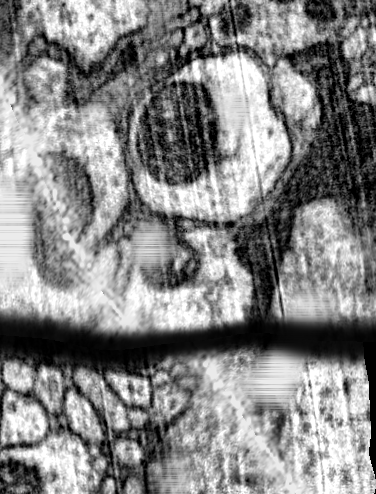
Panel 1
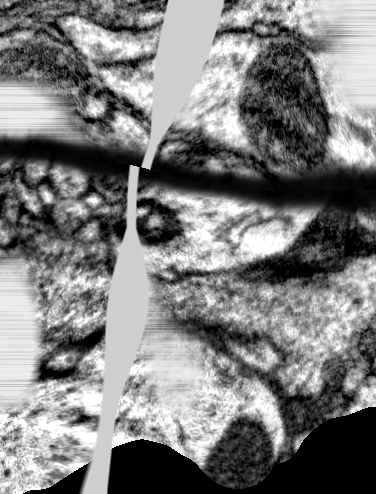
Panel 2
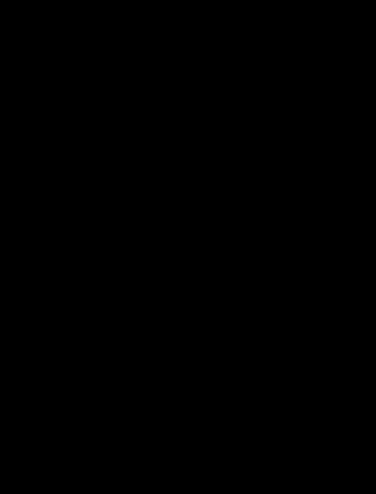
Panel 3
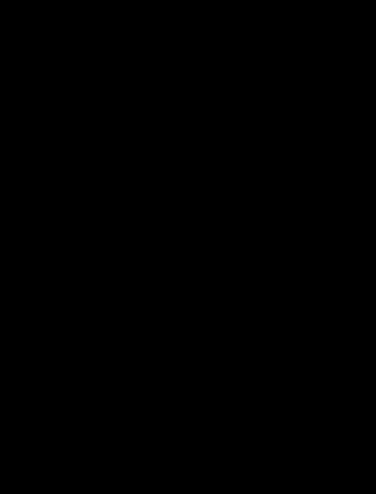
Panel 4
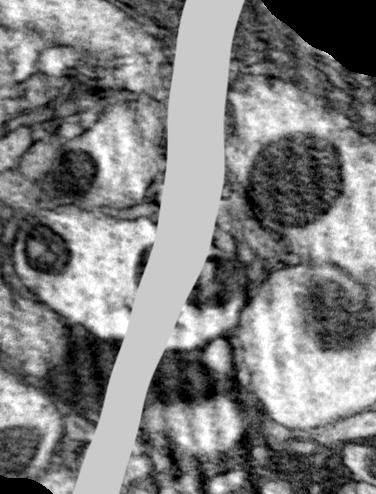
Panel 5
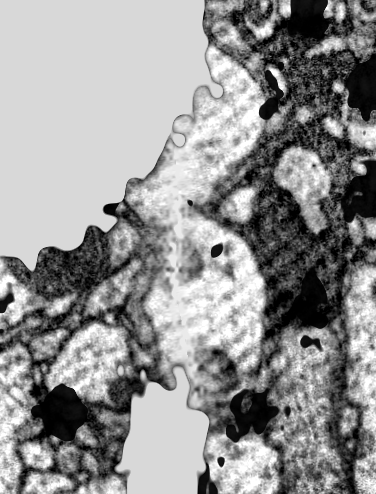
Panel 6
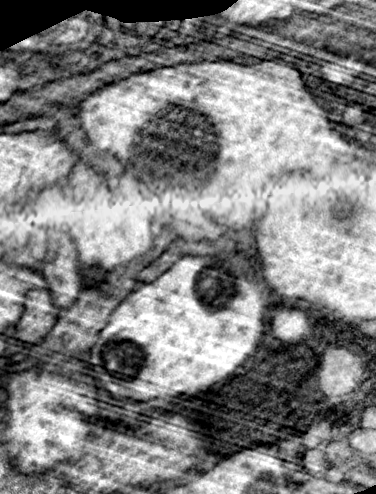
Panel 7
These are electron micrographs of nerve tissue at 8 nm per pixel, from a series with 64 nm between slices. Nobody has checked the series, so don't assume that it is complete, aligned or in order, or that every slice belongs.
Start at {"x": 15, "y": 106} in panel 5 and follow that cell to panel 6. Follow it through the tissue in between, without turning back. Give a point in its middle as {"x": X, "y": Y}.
{"x": 90, "y": 463}

